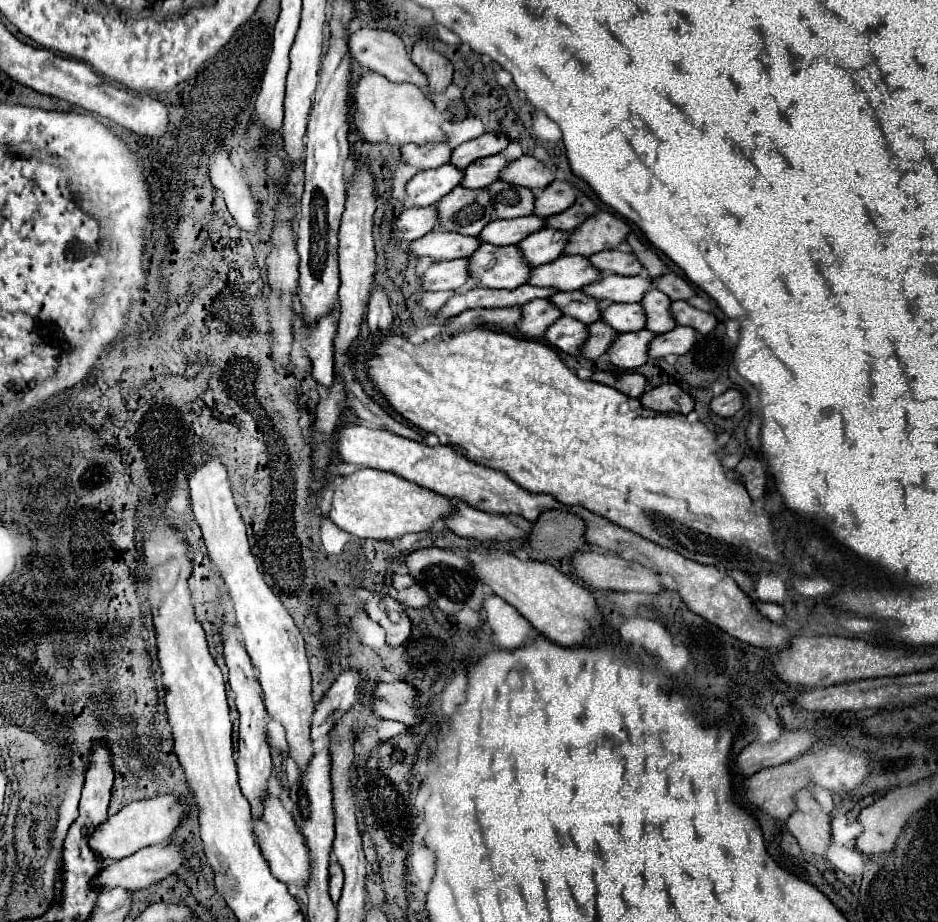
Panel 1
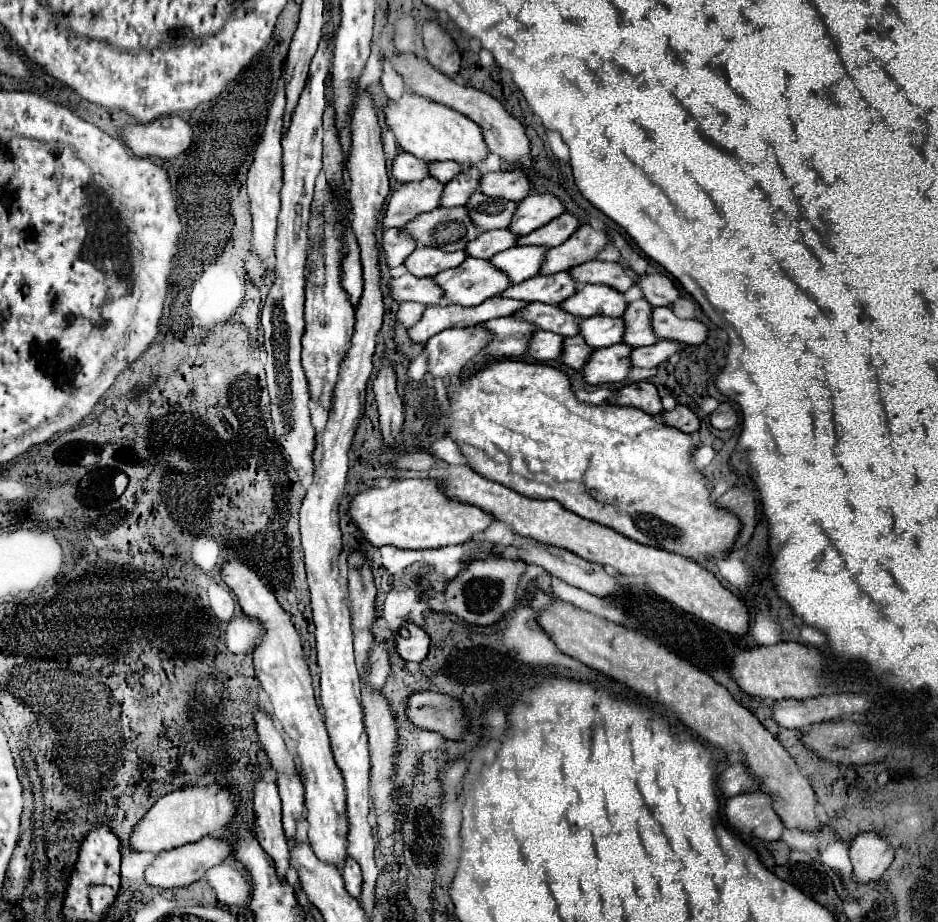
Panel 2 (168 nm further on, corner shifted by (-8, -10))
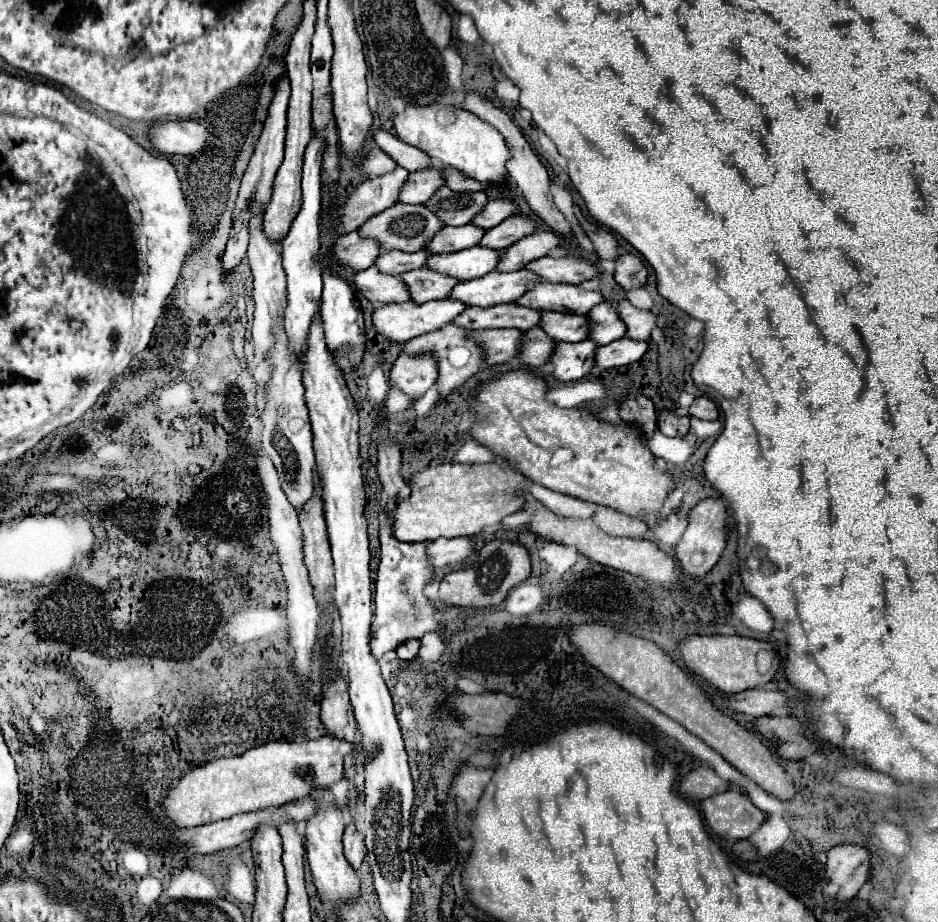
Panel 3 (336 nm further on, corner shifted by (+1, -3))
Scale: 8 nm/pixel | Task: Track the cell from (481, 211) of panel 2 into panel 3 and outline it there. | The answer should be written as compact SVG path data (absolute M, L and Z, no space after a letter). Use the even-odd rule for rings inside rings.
M449 187L437 189L433 199L425 203L445 225L467 225L487 203L487 195L483 191L475 193L453 193Z

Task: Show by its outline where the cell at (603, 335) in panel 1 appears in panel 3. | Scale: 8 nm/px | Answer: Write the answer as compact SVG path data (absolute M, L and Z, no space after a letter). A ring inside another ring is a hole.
M543 329L525 331L525 345L521 347L521 357L517 357L517 363L525 367L541 367L551 357L553 345L553 339L545 337Z

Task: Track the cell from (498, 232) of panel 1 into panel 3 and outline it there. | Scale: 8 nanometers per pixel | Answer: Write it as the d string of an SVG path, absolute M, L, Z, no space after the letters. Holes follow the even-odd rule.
M475 225L443 227L441 233L437 233L437 237L433 237L433 241L429 241L429 245L425 245L425 251L431 251L431 253L453 253L453 251L469 249L469 247L475 247L481 241L483 233L485 231L475 227Z

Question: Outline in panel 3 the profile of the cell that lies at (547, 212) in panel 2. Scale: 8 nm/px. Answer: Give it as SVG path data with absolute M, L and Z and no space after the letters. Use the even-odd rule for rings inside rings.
M495 199L489 201L483 209L483 213L477 213L477 217L473 219L471 225L477 225L481 229L491 229L495 225L499 225L503 219L511 217L515 213L515 203L511 199Z

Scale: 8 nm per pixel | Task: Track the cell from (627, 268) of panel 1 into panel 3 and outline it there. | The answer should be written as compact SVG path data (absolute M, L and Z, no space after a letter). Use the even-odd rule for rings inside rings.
M541 257L529 265L525 265L531 273L537 273L537 277L541 277L543 281L549 281L549 283L569 283L569 285L577 285L581 281L587 281L587 279L581 279L581 277L589 277L593 279L597 275L597 269L593 267L593 263L585 261L585 259L579 259L579 257L559 257L559 259L553 259L553 257Z

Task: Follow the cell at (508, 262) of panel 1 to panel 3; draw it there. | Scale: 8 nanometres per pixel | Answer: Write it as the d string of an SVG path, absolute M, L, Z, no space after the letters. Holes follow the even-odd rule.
M415 269L401 277L405 281L405 287L409 289L413 303L425 303L429 299L445 299L453 285L457 285L455 279L445 277L441 273L435 273L431 269Z

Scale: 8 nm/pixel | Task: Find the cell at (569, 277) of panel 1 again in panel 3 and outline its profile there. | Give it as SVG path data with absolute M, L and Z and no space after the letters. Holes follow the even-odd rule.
M527 269L511 271L511 273L487 273L481 279L461 281L453 287L447 299L461 301L467 307L493 307L501 303L513 303L525 291L529 291L539 277Z

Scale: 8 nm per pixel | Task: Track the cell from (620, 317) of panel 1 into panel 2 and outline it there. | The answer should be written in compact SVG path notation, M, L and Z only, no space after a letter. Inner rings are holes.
M590 316L580 322L580 334L592 348L606 348L622 342L622 318Z

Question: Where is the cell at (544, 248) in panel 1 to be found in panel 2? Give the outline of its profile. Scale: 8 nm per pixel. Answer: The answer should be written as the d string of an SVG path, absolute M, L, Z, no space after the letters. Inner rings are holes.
M516 246L500 252L490 262L506 272L512 284L520 284L538 274L538 268L542 268L542 256L546 256L546 248L542 246Z

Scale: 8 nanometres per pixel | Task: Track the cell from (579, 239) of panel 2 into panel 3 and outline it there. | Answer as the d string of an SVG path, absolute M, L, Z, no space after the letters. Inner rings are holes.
M535 231L529 237L509 245L509 249L501 251L501 261L497 263L495 271L517 271L523 269L529 261L545 257L547 251L557 247L561 239L553 231Z

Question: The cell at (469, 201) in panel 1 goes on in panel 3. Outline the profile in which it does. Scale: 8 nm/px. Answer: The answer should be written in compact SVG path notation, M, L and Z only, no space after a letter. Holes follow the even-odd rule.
M393 205L389 209L385 209L383 213L377 213L373 217L369 217L369 221L365 221L365 225L361 225L357 231L361 233L361 237L365 239L375 239L383 251L407 251L407 253L415 253L419 249L425 247L425 243L443 227L443 223L439 221L439 217L435 217L425 205Z

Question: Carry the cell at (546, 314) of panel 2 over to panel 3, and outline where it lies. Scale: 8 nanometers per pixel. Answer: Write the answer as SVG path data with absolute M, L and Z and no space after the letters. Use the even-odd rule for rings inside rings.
M513 303L495 305L489 309L467 307L465 313L455 317L453 321L453 325L463 329L521 329L521 331L537 327L537 323L539 311L517 307Z

